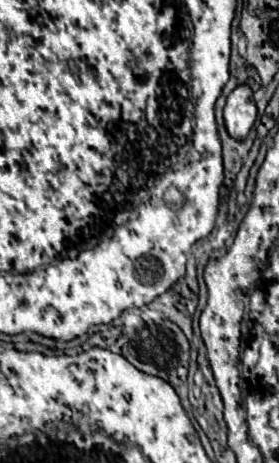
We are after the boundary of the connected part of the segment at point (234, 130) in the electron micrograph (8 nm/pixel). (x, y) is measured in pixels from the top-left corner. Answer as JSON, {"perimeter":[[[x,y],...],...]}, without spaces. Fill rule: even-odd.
{"perimeter":[[[239,84],[229,96],[225,106],[225,126],[229,136],[243,140],[257,118],[257,106],[253,100],[253,90],[247,84]]]}

